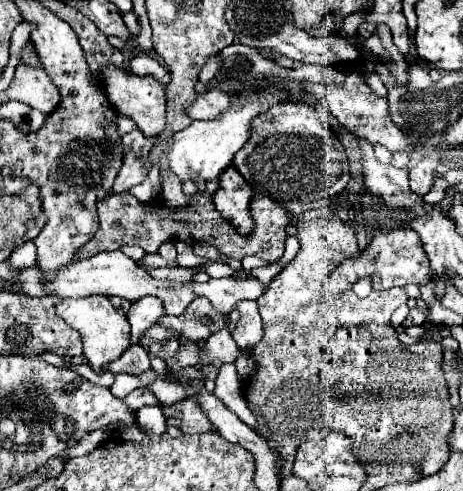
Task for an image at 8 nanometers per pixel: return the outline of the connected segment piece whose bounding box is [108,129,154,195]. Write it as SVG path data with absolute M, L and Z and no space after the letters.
M138 129L122 135L122 167L116 175L114 185L110 187L110 195L112 193L124 193L130 187L142 183L148 175L146 169L146 161L148 161L148 151L152 149L154 139L152 137L144 137Z

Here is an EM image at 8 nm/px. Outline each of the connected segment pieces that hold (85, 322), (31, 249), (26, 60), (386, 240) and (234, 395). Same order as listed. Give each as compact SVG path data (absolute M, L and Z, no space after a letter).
M88 295L82 299L72 299L72 297L60 297L56 303L56 313L82 335L84 343L84 357L88 359L90 367L96 371L102 371L102 367L114 359L118 359L128 343L130 337L130 323L120 309L116 309L106 295Z
M26 241L24 245L16 247L10 257L8 257L8 263L12 265L12 269L20 271L20 269L26 269L26 267L32 267L36 263L36 245L32 241Z
M30 43L24 45L22 55L20 55L20 63L24 63L24 65L42 65L40 57L38 57L38 53L34 49L34 45L30 45Z
M404 227L404 229L378 233L356 255L350 255L344 261L340 261L340 265L330 273L330 277L332 277L332 293L352 289L352 285L358 283L364 277L372 279L376 289L404 287L408 283L418 285L418 283L428 283L430 281L430 261L428 261L428 255L424 253L420 237L416 237L416 231Z
M224 363L220 367L220 373L216 377L216 389L214 389L216 397L220 397L226 405L232 407L232 411L244 421L244 423L250 423L252 429L256 433L258 431L258 423L256 423L256 415L250 411L242 391L240 391L240 379L238 379L238 373L236 373L236 367L234 363Z

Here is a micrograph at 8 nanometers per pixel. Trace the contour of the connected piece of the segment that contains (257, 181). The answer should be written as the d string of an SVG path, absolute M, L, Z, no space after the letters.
M280 103L252 119L250 139L234 155L232 163L258 195L266 193L274 201L320 201L342 193L350 181L344 147L320 123L318 111L304 103Z

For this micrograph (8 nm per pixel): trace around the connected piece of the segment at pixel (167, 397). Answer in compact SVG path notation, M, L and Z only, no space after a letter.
M156 379L156 381L152 381L152 383L148 385L148 391L152 391L154 397L158 399L158 403L160 403L162 407L166 407L166 405L174 405L174 403L190 397L190 395L192 395L198 387L202 387L202 385L204 385L202 381L196 381L192 387L184 389L184 387L182 387L180 383L176 383L176 381Z

